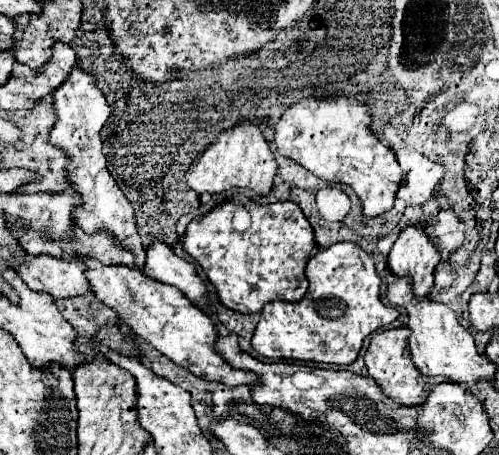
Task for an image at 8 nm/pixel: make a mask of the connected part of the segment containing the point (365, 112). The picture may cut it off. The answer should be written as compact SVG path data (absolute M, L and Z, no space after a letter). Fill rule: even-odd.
M305 99L281 115L273 145L283 157L297 161L313 175L353 187L363 203L363 215L377 217L393 207L403 171L395 153L373 135L371 121L369 107L355 99Z

